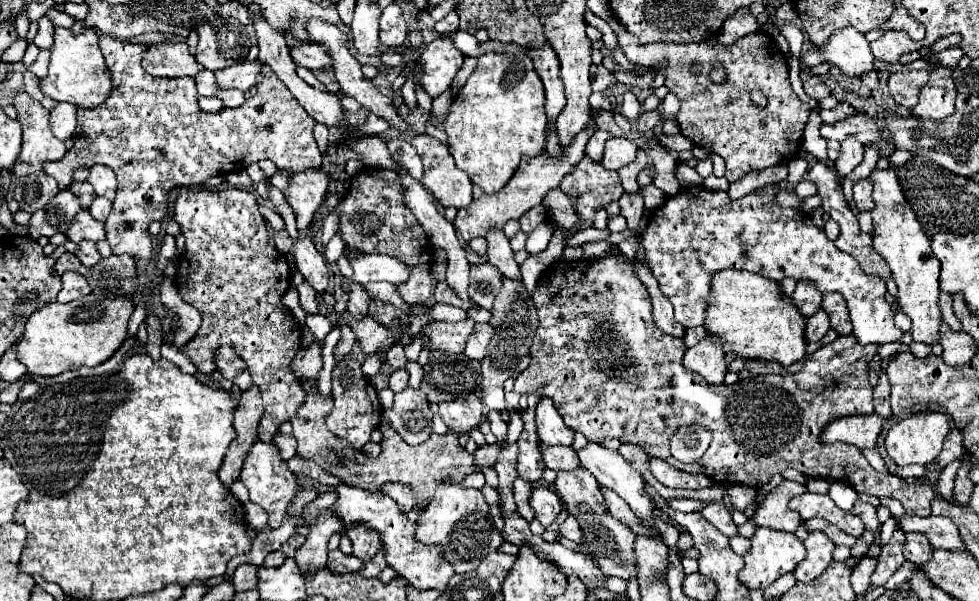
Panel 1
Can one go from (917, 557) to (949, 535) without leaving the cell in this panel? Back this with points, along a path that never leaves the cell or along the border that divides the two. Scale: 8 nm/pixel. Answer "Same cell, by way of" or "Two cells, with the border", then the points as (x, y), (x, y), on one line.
Two cells, with the border (905, 533), (920, 532), (921, 534), (924, 534), (927, 537), (927, 540), (929, 540), (929, 544), (932, 546), (932, 548)

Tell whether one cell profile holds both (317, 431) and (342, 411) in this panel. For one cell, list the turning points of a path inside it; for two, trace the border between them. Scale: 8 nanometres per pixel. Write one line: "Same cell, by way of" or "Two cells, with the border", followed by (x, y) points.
Two cells, with the border (332, 398), (334, 400), (333, 411), (327, 416), (326, 425), (333, 434), (350, 441), (355, 450), (362, 451)

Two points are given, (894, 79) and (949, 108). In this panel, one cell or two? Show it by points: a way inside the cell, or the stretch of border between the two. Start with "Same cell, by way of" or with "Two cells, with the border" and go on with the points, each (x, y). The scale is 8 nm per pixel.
Two cells, with the border (910, 111), (918, 104), (921, 88), (929, 81), (930, 74)

